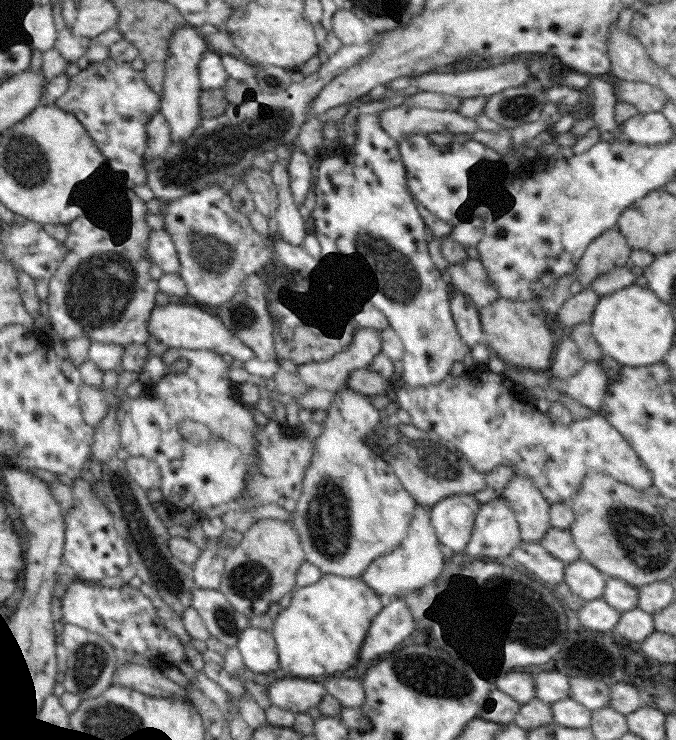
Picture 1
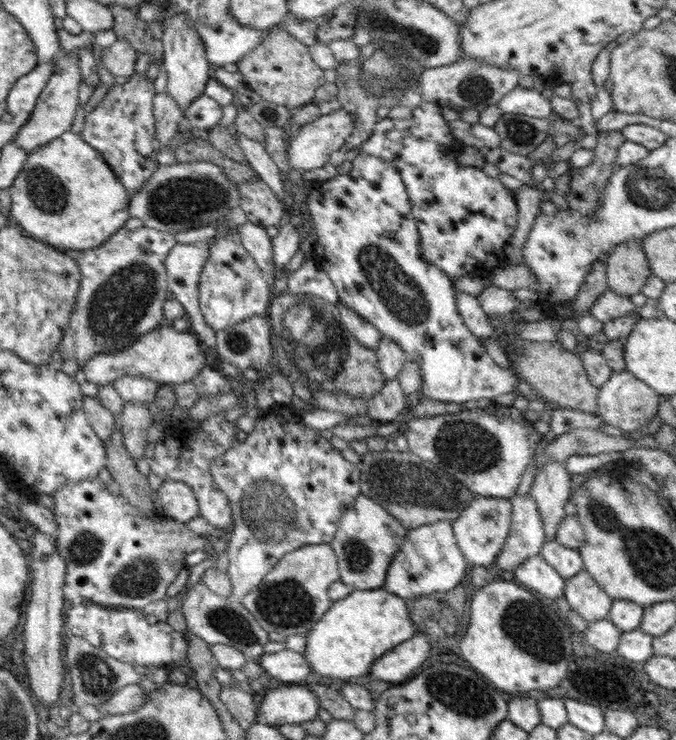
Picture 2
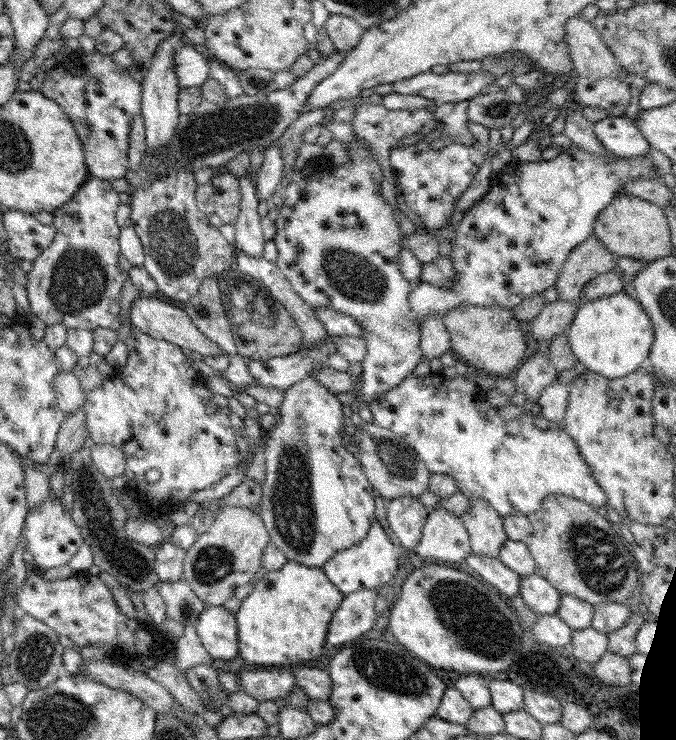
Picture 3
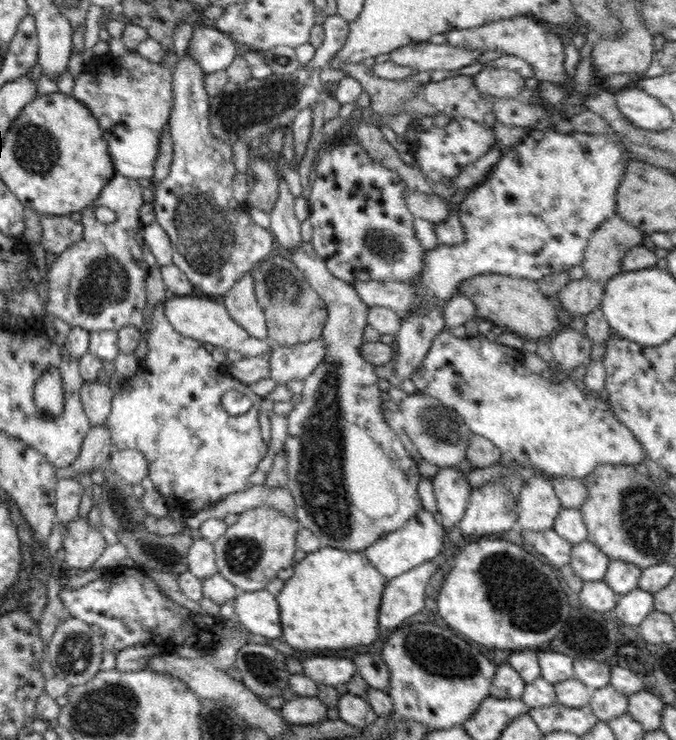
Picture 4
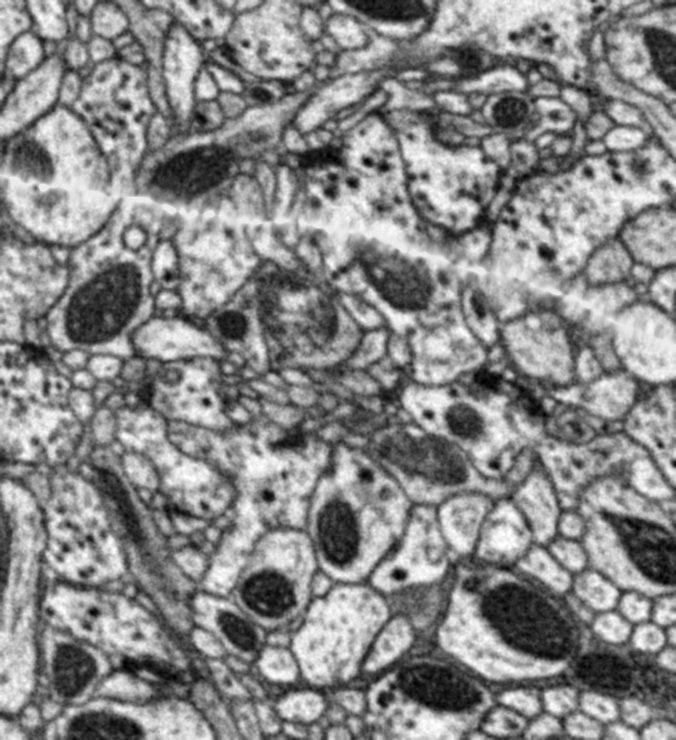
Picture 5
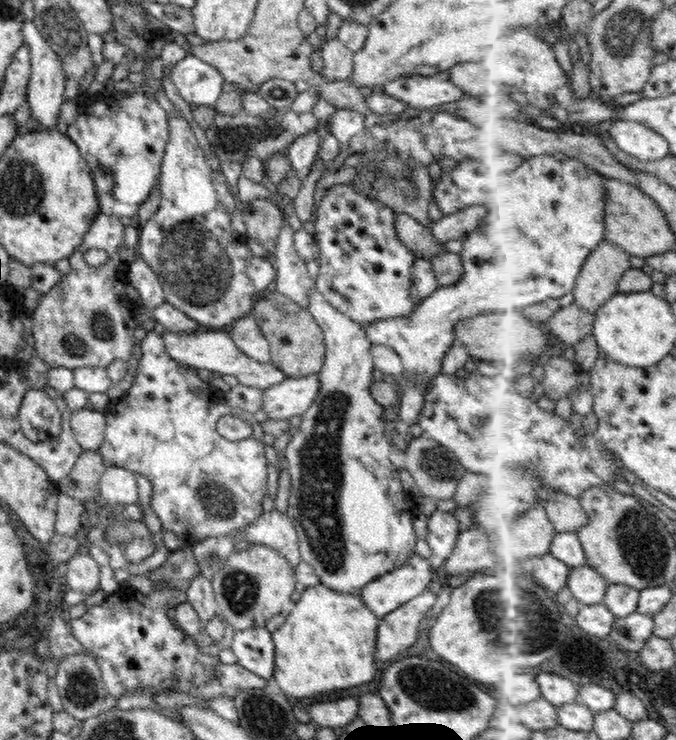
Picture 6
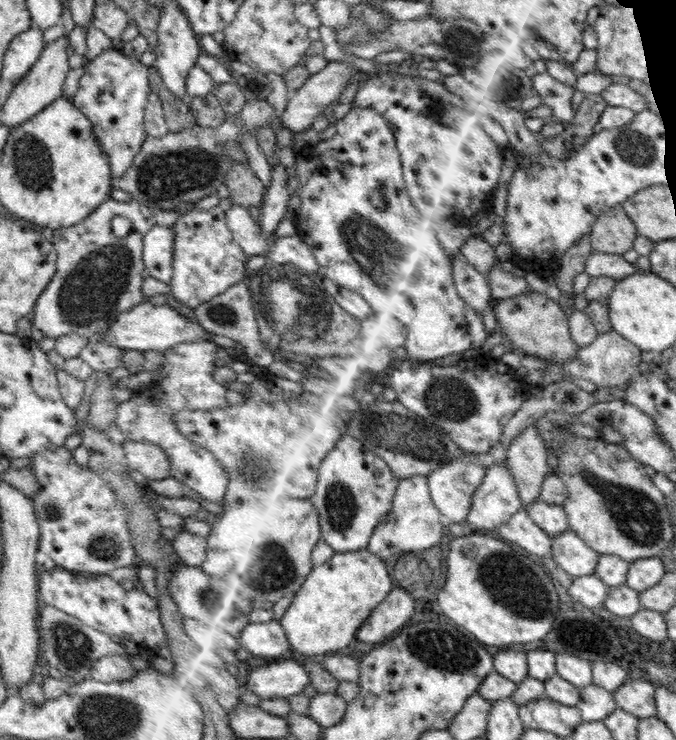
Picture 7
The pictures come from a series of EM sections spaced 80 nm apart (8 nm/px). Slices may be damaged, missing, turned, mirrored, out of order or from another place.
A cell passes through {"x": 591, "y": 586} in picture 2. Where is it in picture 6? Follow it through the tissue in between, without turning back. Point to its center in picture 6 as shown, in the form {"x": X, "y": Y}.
{"x": 586, "y": 584}

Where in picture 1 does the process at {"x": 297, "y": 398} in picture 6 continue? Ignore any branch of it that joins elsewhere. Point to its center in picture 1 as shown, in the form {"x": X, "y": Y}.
{"x": 367, "y": 344}

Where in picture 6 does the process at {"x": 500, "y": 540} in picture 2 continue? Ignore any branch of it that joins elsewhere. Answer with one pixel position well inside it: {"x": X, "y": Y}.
{"x": 443, "y": 530}

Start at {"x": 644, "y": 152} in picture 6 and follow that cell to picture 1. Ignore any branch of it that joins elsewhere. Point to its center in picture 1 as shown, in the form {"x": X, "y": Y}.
{"x": 650, "y": 129}

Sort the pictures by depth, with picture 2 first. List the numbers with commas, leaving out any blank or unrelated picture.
2, 7, 5, 1, 3, 4, 6

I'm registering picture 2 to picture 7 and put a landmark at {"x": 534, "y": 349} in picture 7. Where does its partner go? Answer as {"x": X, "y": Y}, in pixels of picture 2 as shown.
{"x": 547, "y": 394}

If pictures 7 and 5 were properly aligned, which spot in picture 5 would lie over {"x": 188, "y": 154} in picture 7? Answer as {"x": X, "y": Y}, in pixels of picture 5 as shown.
{"x": 192, "y": 159}

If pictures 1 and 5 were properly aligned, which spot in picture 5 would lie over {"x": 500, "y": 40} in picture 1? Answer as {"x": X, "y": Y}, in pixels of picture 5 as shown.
{"x": 492, "y": 44}

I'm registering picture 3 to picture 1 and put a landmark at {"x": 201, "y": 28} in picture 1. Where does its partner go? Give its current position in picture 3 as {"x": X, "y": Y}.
{"x": 187, "y": 26}

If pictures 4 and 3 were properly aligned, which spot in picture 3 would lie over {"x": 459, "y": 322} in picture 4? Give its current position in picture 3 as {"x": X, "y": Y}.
{"x": 425, "y": 359}

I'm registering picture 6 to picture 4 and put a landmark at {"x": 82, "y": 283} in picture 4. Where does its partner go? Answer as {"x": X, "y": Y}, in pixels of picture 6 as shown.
{"x": 67, "y": 327}

